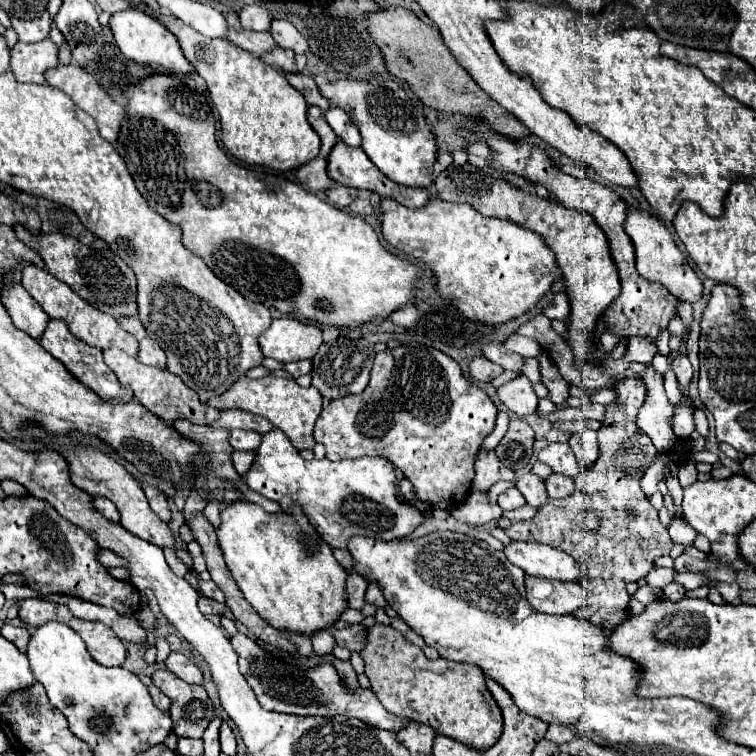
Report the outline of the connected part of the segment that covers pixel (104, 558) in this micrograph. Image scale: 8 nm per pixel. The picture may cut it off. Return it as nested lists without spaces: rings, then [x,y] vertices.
[[[100,550],[98,554],[100,554],[100,556],[98,556],[98,560],[100,560],[106,568],[119,566],[128,568],[128,560],[126,560],[126,558],[120,558],[120,556],[118,556],[118,554],[114,554],[112,550]]]

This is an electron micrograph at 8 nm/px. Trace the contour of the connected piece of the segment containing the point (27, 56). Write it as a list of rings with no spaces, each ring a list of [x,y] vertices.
[[[50,38],[34,44],[16,42],[16,46],[12,48],[10,66],[18,82],[44,84],[44,72],[58,66],[58,46]]]

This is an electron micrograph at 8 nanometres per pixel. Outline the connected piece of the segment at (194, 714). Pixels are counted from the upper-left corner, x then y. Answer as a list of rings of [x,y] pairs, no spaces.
[[[156,670],[152,674],[154,684],[172,700],[170,716],[174,722],[174,734],[184,738],[200,738],[214,718],[214,706],[204,686],[194,686],[168,670]]]

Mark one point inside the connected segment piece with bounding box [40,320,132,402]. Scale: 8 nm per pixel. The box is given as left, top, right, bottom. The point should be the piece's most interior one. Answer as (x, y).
(84, 362)

